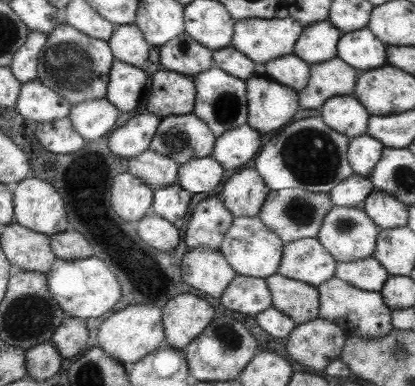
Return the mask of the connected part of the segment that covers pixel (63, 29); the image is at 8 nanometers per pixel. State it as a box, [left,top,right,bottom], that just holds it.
[36,22,113,106]

